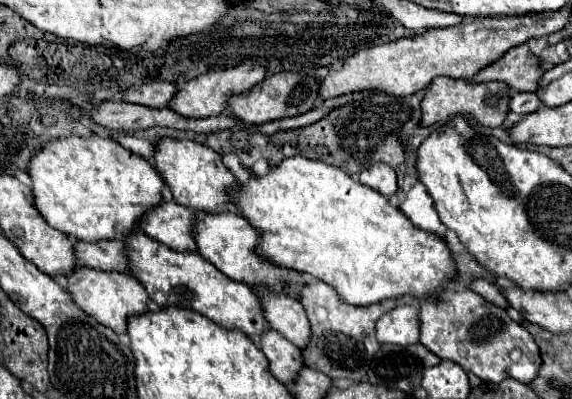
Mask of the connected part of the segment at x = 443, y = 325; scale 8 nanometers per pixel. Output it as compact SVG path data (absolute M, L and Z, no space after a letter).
M446 289L436 301L426 299L420 303L420 343L440 359L452 359L482 381L492 383L508 377L532 383L542 365L534 337L518 321L512 321L506 309L488 303L470 289Z

